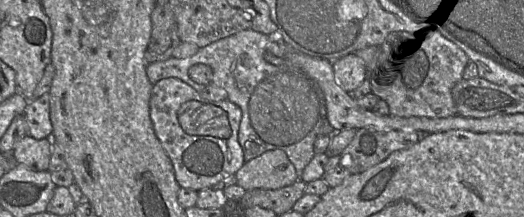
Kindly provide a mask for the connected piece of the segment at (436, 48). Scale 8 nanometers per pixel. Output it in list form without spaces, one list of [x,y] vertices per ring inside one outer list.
[[[408,29],[390,33],[379,46],[380,58],[372,73],[377,81],[377,95],[397,117],[447,118],[456,115],[452,89],[463,79],[469,59],[455,44],[436,42]]]

